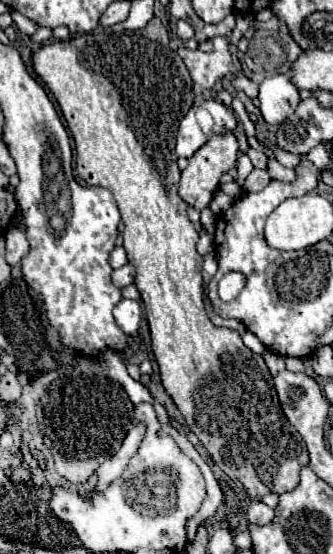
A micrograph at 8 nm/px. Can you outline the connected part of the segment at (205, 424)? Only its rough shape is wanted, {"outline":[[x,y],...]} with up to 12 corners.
{"outline":[[161,22],[33,54],[107,188],[161,382],[251,498],[309,464],[203,306],[177,194],[193,80]]}

